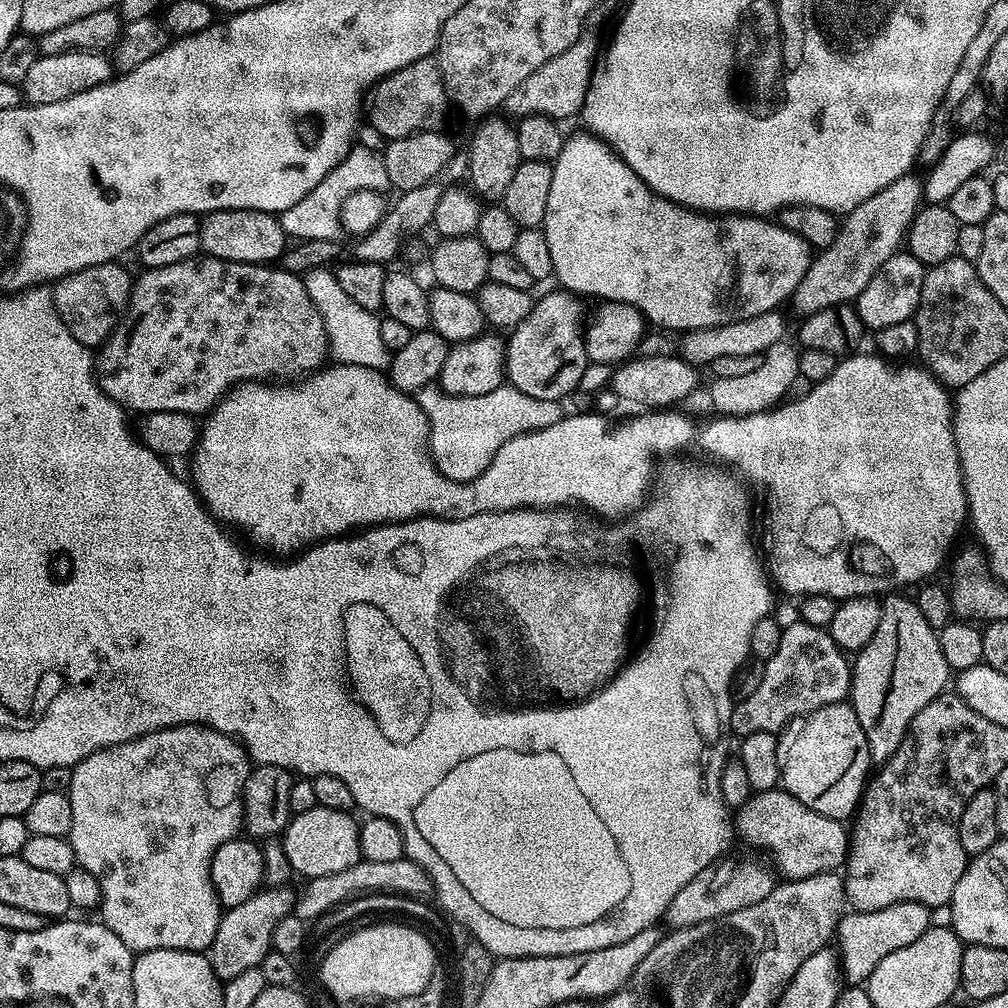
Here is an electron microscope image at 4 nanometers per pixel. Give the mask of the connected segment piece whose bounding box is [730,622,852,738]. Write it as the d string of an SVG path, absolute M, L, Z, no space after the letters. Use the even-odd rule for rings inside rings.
M801 622L784 629L782 643L778 645L774 658L764 661L762 686L758 686L758 690L750 694L750 698L735 701L730 728L731 731L736 731L737 737L740 738L763 732L779 734L794 718L810 714L822 706L845 703L849 699L851 690L852 669L849 657L841 652L827 628L810 626Z

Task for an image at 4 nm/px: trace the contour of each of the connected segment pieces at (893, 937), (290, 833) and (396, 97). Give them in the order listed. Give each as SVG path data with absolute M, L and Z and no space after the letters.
M898 902L894 906L886 906L873 912L849 911L840 917L838 941L839 953L842 955L842 972L849 981L864 982L868 975L886 958L886 954L894 954L894 950L902 950L902 946L910 946L926 934L931 925L930 909L918 902Z
M319 806L314 810L306 810L302 814L292 816L287 828L282 833L282 843L293 873L297 877L311 878L326 874L338 874L338 870L346 870L357 864L362 857L360 855L360 826L357 817L354 817L355 815L342 810L326 810Z
M431 55L423 56L417 60L411 60L406 66L402 66L397 72L383 76L377 80L370 92L370 104L372 100L372 128L384 135L385 141L397 140L408 136L411 132L434 132L443 129L444 115L450 112L448 91L442 78L439 59Z

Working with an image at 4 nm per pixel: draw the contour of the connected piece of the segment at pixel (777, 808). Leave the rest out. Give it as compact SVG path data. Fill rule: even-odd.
M779 787L771 788L768 792L757 792L738 809L734 816L734 828L740 836L748 844L753 844L756 848L766 848L770 852L776 854L777 860L780 862L779 871L785 877L788 877L792 872L808 872L811 876L814 874L822 874L823 872L835 872L847 861L848 850L850 847L850 832L844 829L845 825L834 818L826 818L826 814L818 814L818 810L810 810L810 806L802 806L802 802L798 802L798 798L794 798L789 792L781 790Z

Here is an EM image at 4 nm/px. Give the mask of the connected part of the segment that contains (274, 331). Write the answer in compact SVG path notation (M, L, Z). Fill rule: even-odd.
M197 254L170 266L141 271L128 300L132 280L122 265L113 262L86 266L86 270L55 281L51 290L58 318L62 318L66 330L70 330L78 342L93 350L105 343L95 357L96 379L100 381L100 389L125 409L133 408L139 414L174 410L200 418L239 385L292 382L313 375L327 363L328 331L298 274L276 268L280 266L243 264Z

